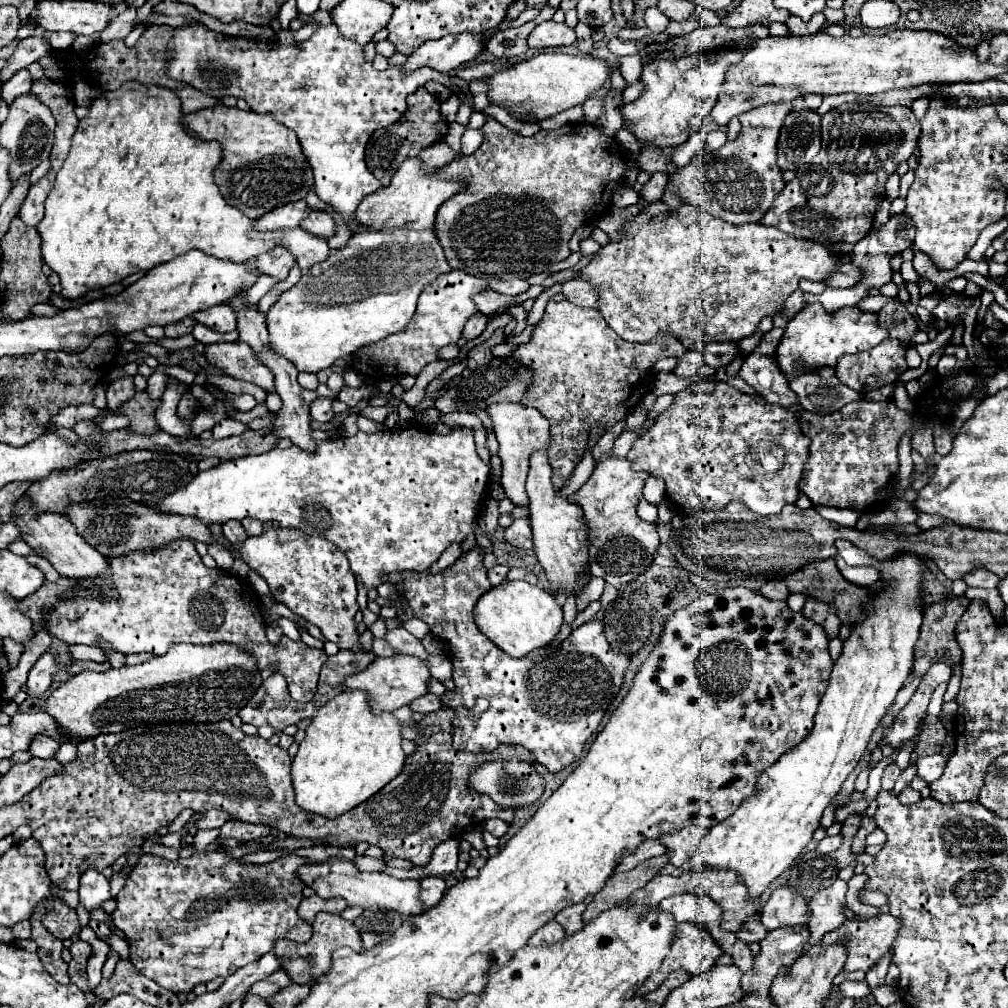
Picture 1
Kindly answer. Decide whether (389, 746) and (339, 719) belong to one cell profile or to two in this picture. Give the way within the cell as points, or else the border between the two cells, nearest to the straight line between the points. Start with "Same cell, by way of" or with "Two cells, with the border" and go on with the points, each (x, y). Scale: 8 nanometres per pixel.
Same cell, by way of (363, 737)

